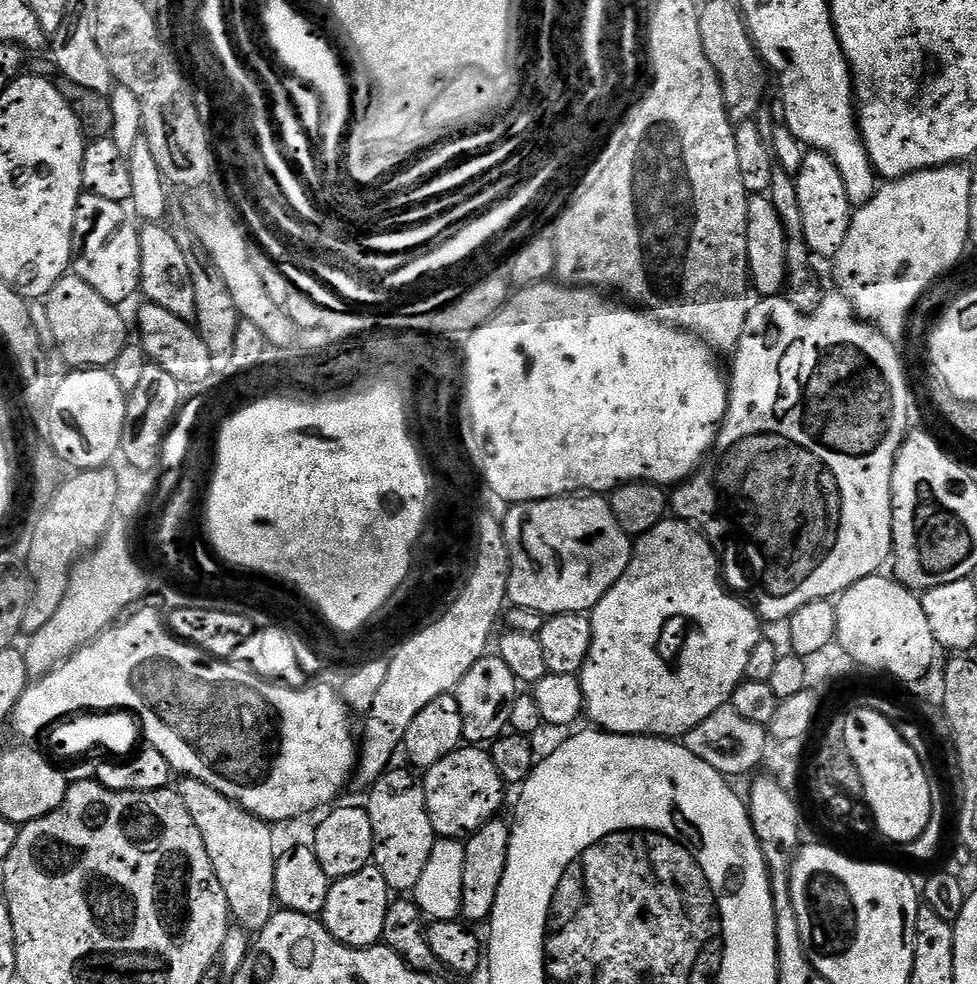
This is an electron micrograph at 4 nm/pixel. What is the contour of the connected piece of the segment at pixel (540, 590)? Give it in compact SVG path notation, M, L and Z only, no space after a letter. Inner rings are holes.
M569 494L566 496L551 496L548 500L531 500L529 504L513 504L507 509L508 517L503 517L504 537L508 543L508 555L510 557L510 575L508 577L508 600L517 608L529 608L532 611L541 612L545 617L557 616L563 612L591 613L596 604L608 591L618 578L630 566L632 550L634 547L633 537L624 532L615 517L611 503L600 494Z

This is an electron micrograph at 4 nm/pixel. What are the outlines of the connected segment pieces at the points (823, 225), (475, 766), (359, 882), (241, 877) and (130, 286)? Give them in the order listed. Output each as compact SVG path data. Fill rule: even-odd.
M808 150L804 153L804 161L794 179L798 190L798 206L802 210L802 230L808 249L813 257L835 258L838 250L842 250L842 242L846 242L854 211L846 194L846 182L842 182L842 174L838 174L838 166L834 166L834 162L825 152Z
M461 746L454 754L434 762L422 776L426 790L426 810L437 837L463 841L483 824L497 819L504 804L504 779L498 774L491 751L480 746Z
M369 866L350 874L350 878L335 881L326 894L322 923L328 932L347 948L371 948L384 938L386 910L390 903L390 889L382 870Z
M187 778L181 779L178 791L182 802L186 802L186 810L190 810L190 818L194 818L194 826L198 826L198 834L202 834L202 842L206 842L206 854L210 854L210 866L214 866L214 874L218 874L218 882L222 882L222 890L226 890L226 902L231 919L249 934L258 934L267 926L272 913L277 911L276 891L274 890L274 874L278 859L276 840L267 823L252 816L245 808L218 794L214 786L206 786L206 782L198 782Z
M84 192L74 214L71 271L91 286L106 302L117 306L140 292L142 278L141 225L127 203L110 202L93 192Z

